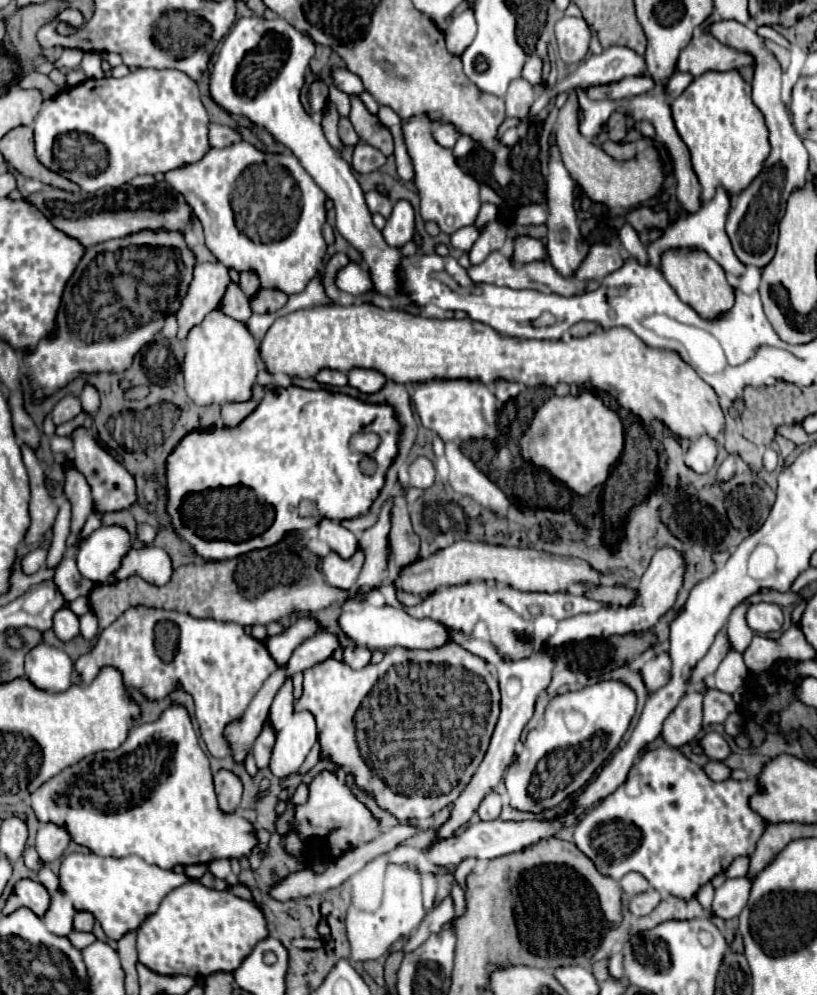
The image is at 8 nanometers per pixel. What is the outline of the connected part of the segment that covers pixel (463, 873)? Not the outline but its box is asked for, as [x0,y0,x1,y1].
[455,858,477,891]

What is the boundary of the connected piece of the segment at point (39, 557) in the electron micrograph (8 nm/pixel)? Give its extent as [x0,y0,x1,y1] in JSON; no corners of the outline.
[21,548,47,574]

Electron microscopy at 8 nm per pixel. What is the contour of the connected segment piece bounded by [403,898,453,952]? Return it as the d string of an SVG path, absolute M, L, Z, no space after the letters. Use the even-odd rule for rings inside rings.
M445 898L437 908L433 908L433 910L425 916L425 920L419 924L417 932L415 932L415 934L409 938L409 942L403 946L403 952L413 952L415 948L419 948L419 946L429 938L429 934L439 932L441 926L443 926L445 922L449 922L451 918L453 918L453 900L451 900L451 898Z

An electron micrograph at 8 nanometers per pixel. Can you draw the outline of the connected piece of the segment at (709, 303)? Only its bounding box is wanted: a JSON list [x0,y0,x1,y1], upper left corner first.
[661,250,735,322]

